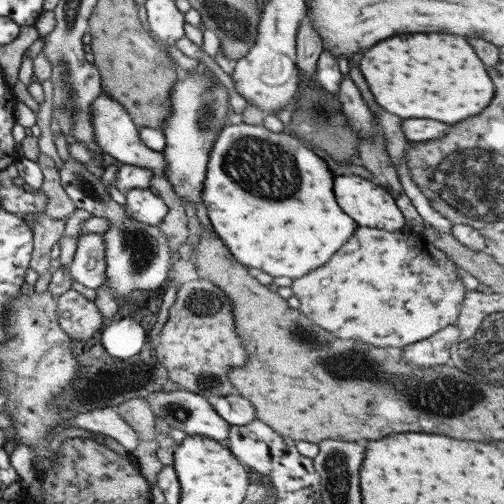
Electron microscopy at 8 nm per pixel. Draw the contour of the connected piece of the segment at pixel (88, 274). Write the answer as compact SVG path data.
M94 232L79 235L73 259L67 265L71 277L94 289L104 285L107 279L105 250L103 234Z

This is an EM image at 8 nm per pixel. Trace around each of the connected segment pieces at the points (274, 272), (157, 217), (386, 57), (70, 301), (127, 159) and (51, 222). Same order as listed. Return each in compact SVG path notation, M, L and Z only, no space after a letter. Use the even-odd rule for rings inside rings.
M240 123L238 125L226 124L222 127L220 134L216 137L214 141L212 150L209 152L209 161L207 166L206 178L203 182L203 191L201 192L201 197L204 206L207 208L208 216L212 224L213 231L224 241L224 244L228 244L230 252L234 254L234 258L244 264L244 266L252 268L260 268L264 272L268 272L270 276L288 276L288 278L300 278L312 270L316 270L318 266L326 264L348 240L350 236L356 232L356 222L346 216L338 204L336 204L336 198L334 198L334 176L332 172L328 170L328 164L316 156L312 150L308 150L306 146L302 146L300 139L288 131L284 132L272 132L268 130L263 124L262 125L251 125L246 123ZM304 186L304 196L298 194L298 188Z
M133 188L125 193L125 214L148 226L160 226L168 214L169 206L150 188Z
M404 34L366 50L360 70L376 102L400 118L432 118L456 124L480 114L494 98L494 84L472 46L456 34Z
M70 289L56 301L59 325L71 338L86 341L98 335L104 327L104 316L100 314L95 301L78 291Z
M100 93L98 99L92 101L93 123L95 124L95 139L104 153L110 154L123 166L150 169L154 175L163 175L166 171L165 154L148 148L139 137L139 127L134 124L128 110L110 97L108 93Z
M40 211L31 215L34 219L33 230L33 251L30 256L29 267L35 270L42 278L46 271L53 271L50 265L50 249L65 230L66 219L53 219L45 213Z

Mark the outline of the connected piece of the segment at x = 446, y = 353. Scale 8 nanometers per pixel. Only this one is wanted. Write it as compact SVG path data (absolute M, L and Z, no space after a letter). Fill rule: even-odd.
M455 325L447 326L424 340L403 347L403 361L412 366L439 366L451 357L452 343L460 336Z

